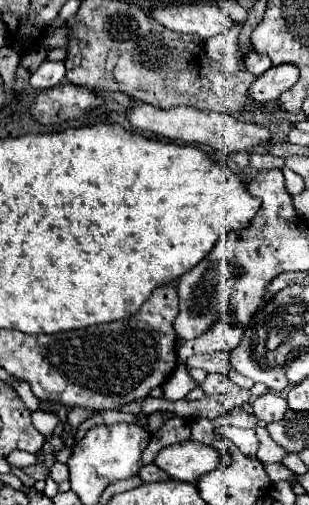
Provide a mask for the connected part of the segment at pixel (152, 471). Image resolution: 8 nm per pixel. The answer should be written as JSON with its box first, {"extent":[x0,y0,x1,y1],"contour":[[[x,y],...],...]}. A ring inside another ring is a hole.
{"extent":[140,463,168,481],"contour":[[[150,463],[150,465],[144,465],[142,469],[140,469],[140,477],[142,477],[142,481],[166,481],[168,479],[168,475],[164,473],[164,471],[160,471],[154,463]]]}

